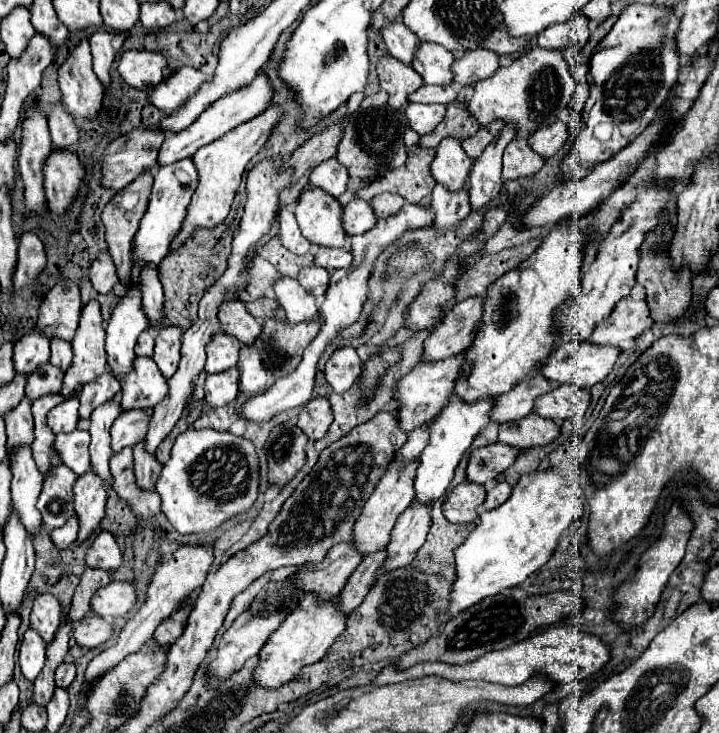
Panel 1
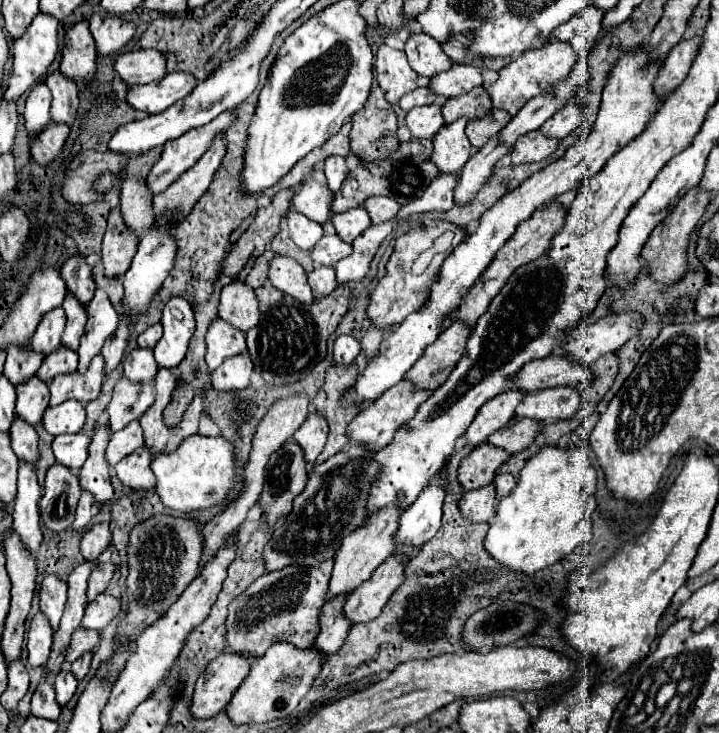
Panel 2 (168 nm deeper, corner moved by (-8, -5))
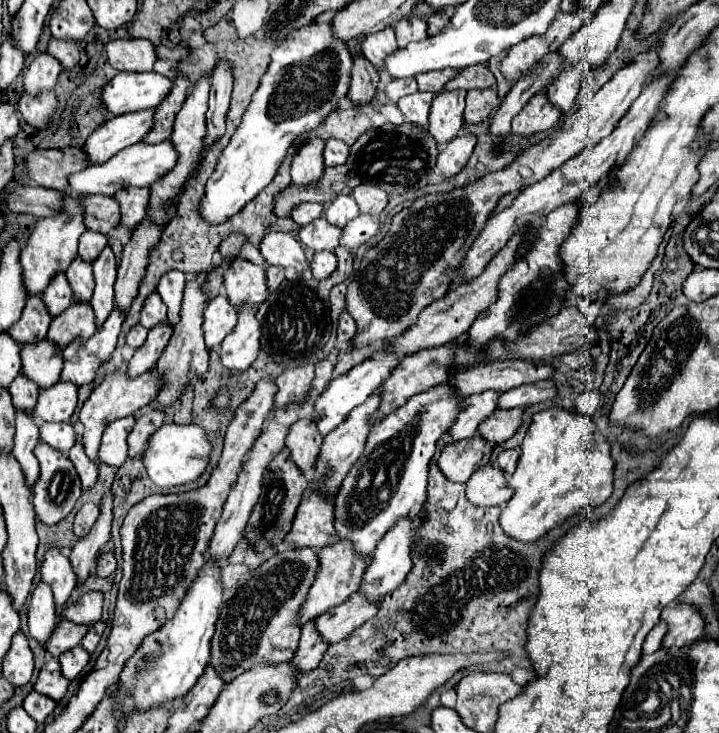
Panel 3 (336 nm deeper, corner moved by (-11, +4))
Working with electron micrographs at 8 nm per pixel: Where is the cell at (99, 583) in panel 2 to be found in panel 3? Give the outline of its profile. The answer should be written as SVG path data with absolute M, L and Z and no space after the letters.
M105 552L105 554L99 556L99 560L97 560L97 570L95 570L95 572L97 572L97 576L107 578L109 574L115 572L115 568L117 568L115 554L113 554L113 552Z

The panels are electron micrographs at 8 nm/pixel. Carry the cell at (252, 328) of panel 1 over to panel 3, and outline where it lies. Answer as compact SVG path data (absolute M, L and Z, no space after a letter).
M239 256L227 268L223 284L233 306L239 306L243 302L261 304L269 294L265 282L265 268Z

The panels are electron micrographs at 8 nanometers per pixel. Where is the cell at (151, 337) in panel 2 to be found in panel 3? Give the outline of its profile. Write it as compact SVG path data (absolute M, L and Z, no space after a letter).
M151 292L147 296L147 302L141 308L141 320L139 322L145 328L151 328L151 326L155 326L155 322L163 322L165 318L167 318L167 306L165 306L165 302L161 300L161 296L157 292Z

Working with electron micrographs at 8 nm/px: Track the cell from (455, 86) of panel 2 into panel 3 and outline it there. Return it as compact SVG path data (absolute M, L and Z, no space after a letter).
M433 70L427 74L415 76L415 80L417 80L417 86L421 92L439 92L455 74L457 74L457 70Z

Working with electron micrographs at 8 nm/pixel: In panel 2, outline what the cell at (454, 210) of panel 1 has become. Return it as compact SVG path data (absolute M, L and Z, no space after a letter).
M496 135L496 139L492 139L492 143L488 143L488 147L482 147L480 151L476 151L472 155L472 159L464 165L464 171L460 173L458 185L454 189L454 203L458 207L468 205L478 195L478 191L486 185L488 177L492 175L496 161L500 161L506 153L508 153L508 149L500 143L500 139Z

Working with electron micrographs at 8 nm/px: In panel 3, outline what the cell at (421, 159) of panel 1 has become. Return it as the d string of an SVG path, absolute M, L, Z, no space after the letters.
M383 124L381 128L371 128L365 134L361 134L349 150L349 158L341 166L327 166L323 176L317 182L309 182L307 186L295 186L289 184L279 194L275 194L273 202L273 216L285 218L291 214L293 206L301 202L321 202L329 204L339 194L351 194L351 190L359 184L373 184L383 188L387 194L393 190L399 192L411 192L419 190L429 184L429 172L435 166L437 160L437 142L431 138L431 134L415 124Z

